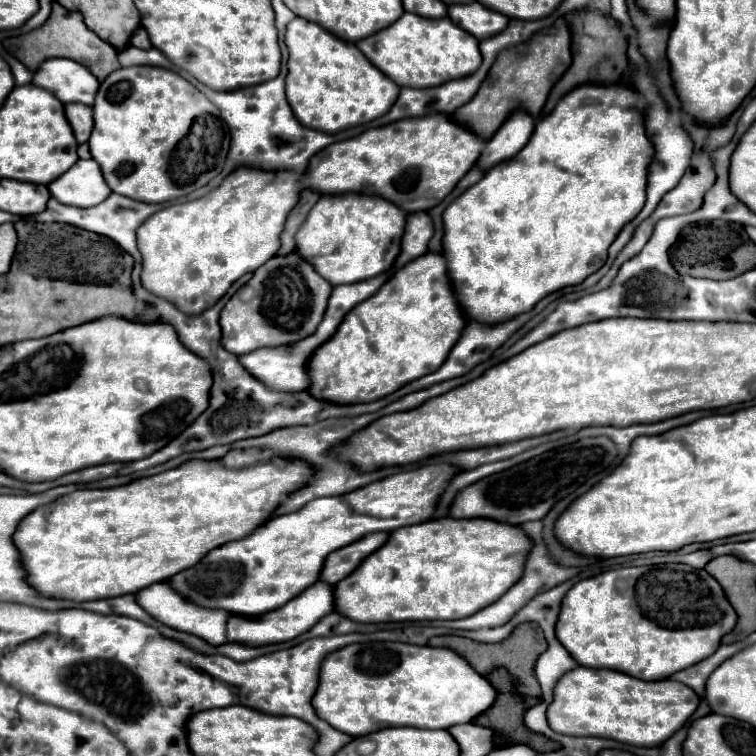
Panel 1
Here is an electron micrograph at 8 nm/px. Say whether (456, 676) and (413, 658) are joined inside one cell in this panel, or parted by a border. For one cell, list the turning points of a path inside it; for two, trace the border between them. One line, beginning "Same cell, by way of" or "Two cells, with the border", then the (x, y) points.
Same cell, by way of (426, 682)

